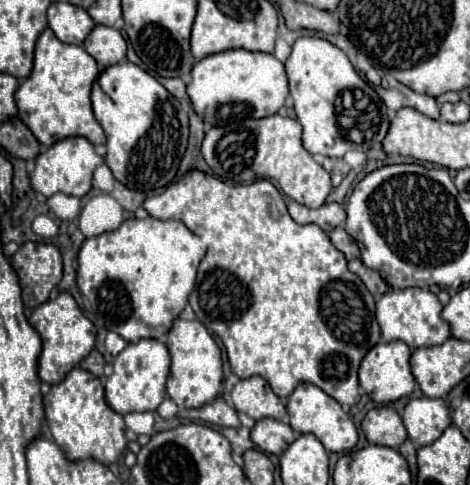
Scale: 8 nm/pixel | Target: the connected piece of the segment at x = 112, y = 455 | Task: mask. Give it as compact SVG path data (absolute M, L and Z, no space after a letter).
M73 368L59 384L51 386L43 404L49 430L69 458L97 458L97 462L113 464L125 452L127 438L123 416L107 404L103 384L91 372Z

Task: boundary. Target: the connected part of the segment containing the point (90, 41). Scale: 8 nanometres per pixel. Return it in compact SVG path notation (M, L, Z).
M95 26L93 32L85 38L85 50L97 60L101 68L113 66L125 58L127 44L119 30L109 26Z

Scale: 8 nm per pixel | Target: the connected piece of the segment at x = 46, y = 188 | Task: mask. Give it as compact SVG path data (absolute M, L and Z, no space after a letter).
M83 136L63 138L61 142L55 142L43 154L37 156L35 170L31 172L31 186L35 192L41 192L47 198L57 192L83 198L91 190L93 170L101 164L103 164L103 158L95 152L93 144L87 138L83 138Z

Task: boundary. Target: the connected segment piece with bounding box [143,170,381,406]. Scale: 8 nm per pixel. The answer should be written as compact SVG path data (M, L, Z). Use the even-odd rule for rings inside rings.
M191 170L181 180L176 180L169 184L159 196L147 198L143 202L143 208L153 218L159 218L159 220L179 220L179 222L183 222L193 234L197 234L199 238L203 238L203 242L207 244L207 256L199 264L197 284L195 284L195 290L191 294L191 298L189 298L189 304L191 304L193 312L199 316L197 320L203 322L207 330L211 330L213 334L217 334L223 340L225 350L227 350L227 356L229 356L229 362L231 362L233 374L237 374L239 378L251 378L251 376L265 378L271 384L273 392L283 402L295 390L295 386L301 384L301 382L311 382L311 384L319 386L323 392L327 392L339 404L353 406L353 404L359 402L359 380L357 380L359 364L361 364L363 356L381 338L379 324L375 320L375 298L365 288L365 284L361 282L361 278L347 268L347 258L343 256L343 252L339 252L331 244L329 236L317 224L301 226L301 224L293 222L293 218L287 212L287 206L285 206L285 200L281 196L281 192L269 180L257 180L257 182L251 182L251 184L235 184L234 182L219 180L215 176L209 176L209 174L201 172L201 170Z

